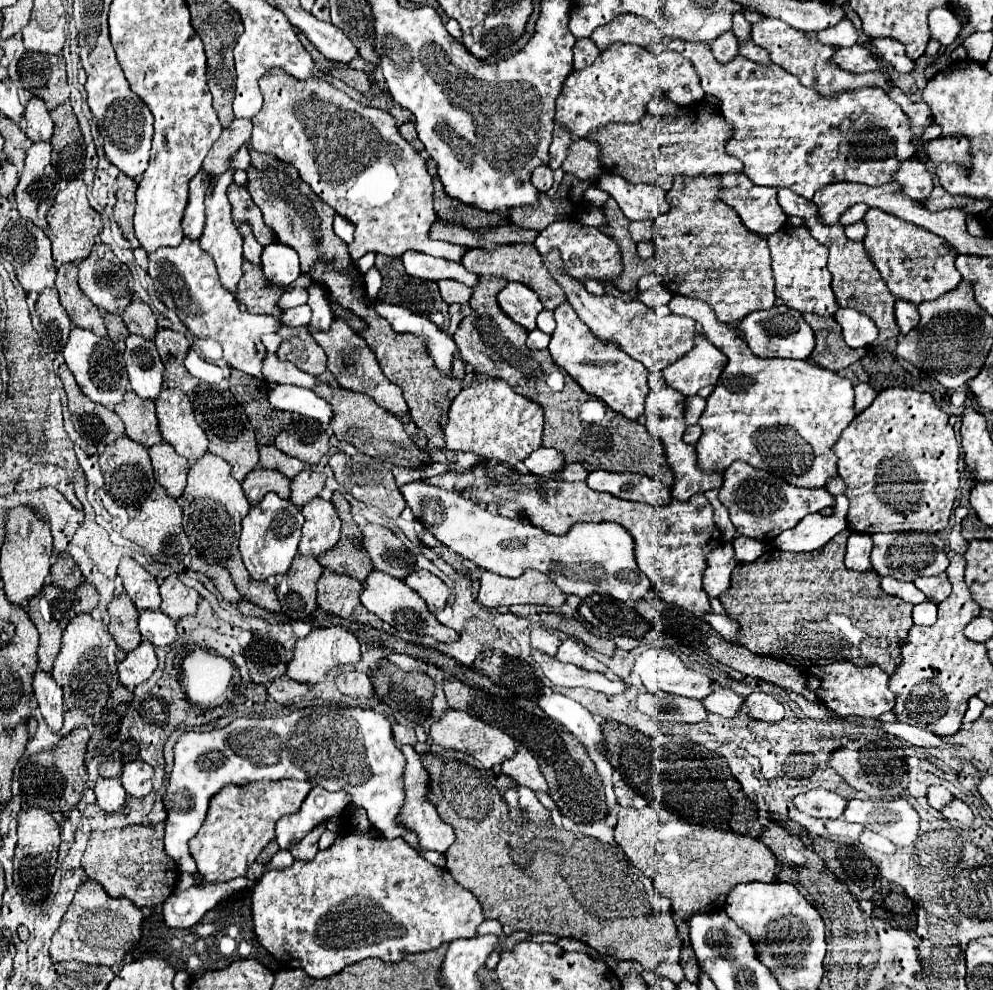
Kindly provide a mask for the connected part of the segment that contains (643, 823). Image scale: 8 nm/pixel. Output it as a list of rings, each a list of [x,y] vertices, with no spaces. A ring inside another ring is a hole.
[[[646,805],[642,809],[620,809],[614,839],[632,865],[652,879],[656,891],[672,901],[674,915],[680,919],[724,909],[726,895],[738,883],[774,881],[776,857],[768,845],[750,835],[688,823],[688,819],[664,807]]]

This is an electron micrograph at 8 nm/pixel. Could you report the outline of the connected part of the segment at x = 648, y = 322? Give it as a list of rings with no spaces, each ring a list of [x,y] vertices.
[[[552,251],[542,259],[548,265],[554,279],[558,279],[558,283],[562,285],[568,303],[574,307],[578,317],[590,327],[590,331],[604,343],[616,343],[632,359],[644,363],[648,371],[664,371],[668,365],[682,359],[694,347],[694,337],[698,335],[698,329],[692,319],[674,313],[668,317],[660,317],[650,307],[638,303],[636,299],[624,301],[612,295],[596,297],[588,293],[582,283],[574,283],[574,279],[570,279],[568,275],[562,275],[562,263],[558,263],[558,251]]]

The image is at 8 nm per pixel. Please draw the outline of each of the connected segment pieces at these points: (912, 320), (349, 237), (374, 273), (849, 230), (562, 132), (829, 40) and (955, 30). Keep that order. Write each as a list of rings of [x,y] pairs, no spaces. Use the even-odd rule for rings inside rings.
[[[896,301],[896,323],[902,333],[908,333],[920,321],[916,305],[910,301]]]
[[[338,214],[334,215],[333,230],[346,243],[352,243],[354,241],[354,225],[348,219],[344,219],[344,217],[340,217]]]
[[[375,266],[364,274],[364,286],[368,297],[375,302],[377,300],[378,291],[382,286],[382,276]]]
[[[858,221],[858,223],[854,223],[854,225],[848,225],[848,227],[846,227],[846,237],[848,237],[848,239],[862,241],[862,239],[864,239],[864,235],[866,235],[866,225],[864,225],[864,221]]]
[[[554,121],[553,141],[549,148],[550,168],[560,168],[564,162],[569,145],[573,138],[570,132]]]
[[[844,19],[842,23],[838,23],[838,25],[834,25],[834,27],[826,29],[826,31],[820,31],[820,33],[818,33],[818,39],[820,39],[822,43],[826,43],[826,45],[852,47],[852,45],[856,45],[856,41],[858,41],[858,33],[856,33],[854,25],[852,25],[848,19]]]
[[[946,7],[932,9],[928,15],[928,23],[930,23],[932,39],[940,41],[944,47],[954,45],[958,33],[960,33],[960,21],[956,19],[956,15],[950,9],[946,9]]]

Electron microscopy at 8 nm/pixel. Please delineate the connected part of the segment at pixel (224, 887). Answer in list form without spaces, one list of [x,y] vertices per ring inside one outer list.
[[[239,877],[222,883],[204,883],[188,889],[175,889],[162,905],[162,919],[166,925],[196,925],[204,913],[216,907],[222,899],[240,889],[251,889],[255,881]]]

